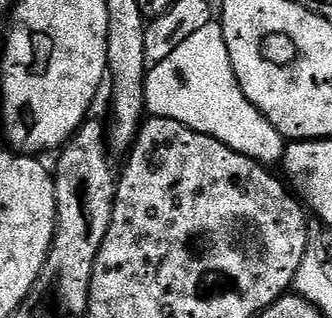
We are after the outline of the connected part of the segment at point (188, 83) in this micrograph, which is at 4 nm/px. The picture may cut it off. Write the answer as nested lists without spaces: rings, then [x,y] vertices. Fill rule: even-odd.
[[[211,22],[197,30],[196,34],[189,35],[164,62],[147,71],[146,111],[151,117],[172,118],[200,134],[208,134],[224,142],[224,146],[267,166],[274,166],[288,152],[287,141],[276,130],[276,126],[272,126],[272,122],[268,122],[268,118],[264,118],[264,114],[260,114],[260,110],[248,102],[244,90],[240,90],[238,79],[232,70],[228,42],[224,42],[224,30],[218,22]]]

